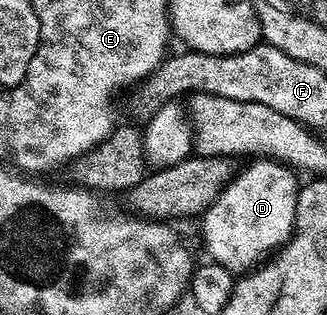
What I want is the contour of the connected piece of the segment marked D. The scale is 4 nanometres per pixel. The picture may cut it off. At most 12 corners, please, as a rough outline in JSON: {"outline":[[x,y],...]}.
{"outline":[[254,159],[201,214],[215,265],[245,274],[290,240],[300,181]]}

